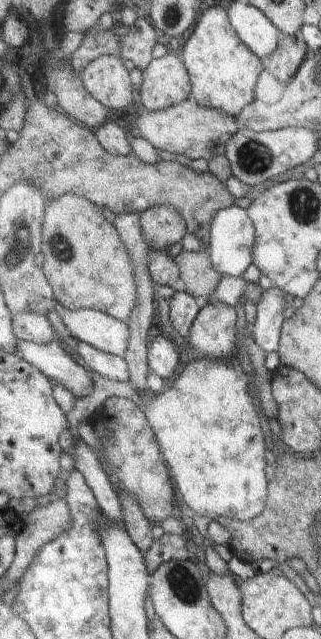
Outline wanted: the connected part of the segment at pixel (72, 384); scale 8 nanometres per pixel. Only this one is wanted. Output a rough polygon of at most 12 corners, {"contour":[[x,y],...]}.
{"contour":[[19,339],[23,360],[74,398],[93,395],[86,366],[62,349]]}

